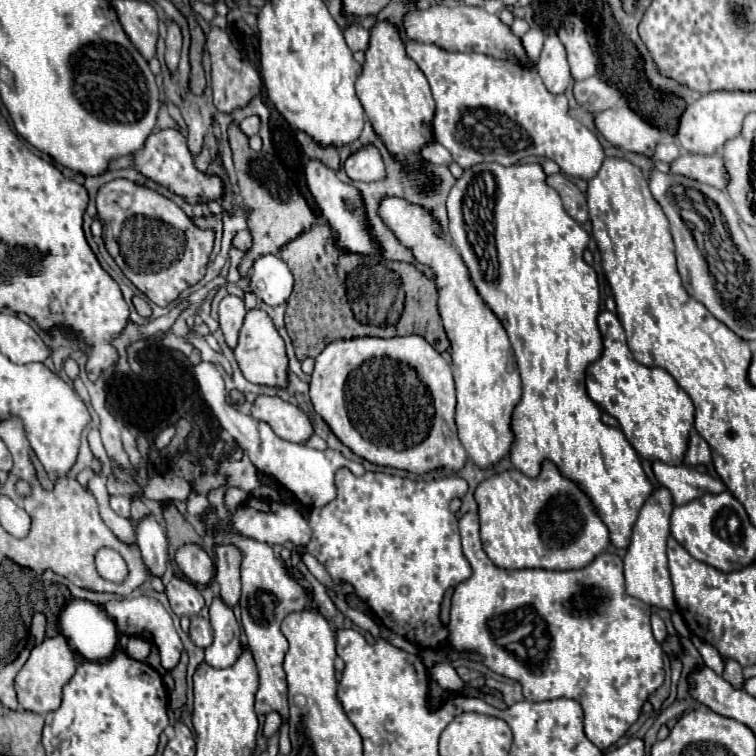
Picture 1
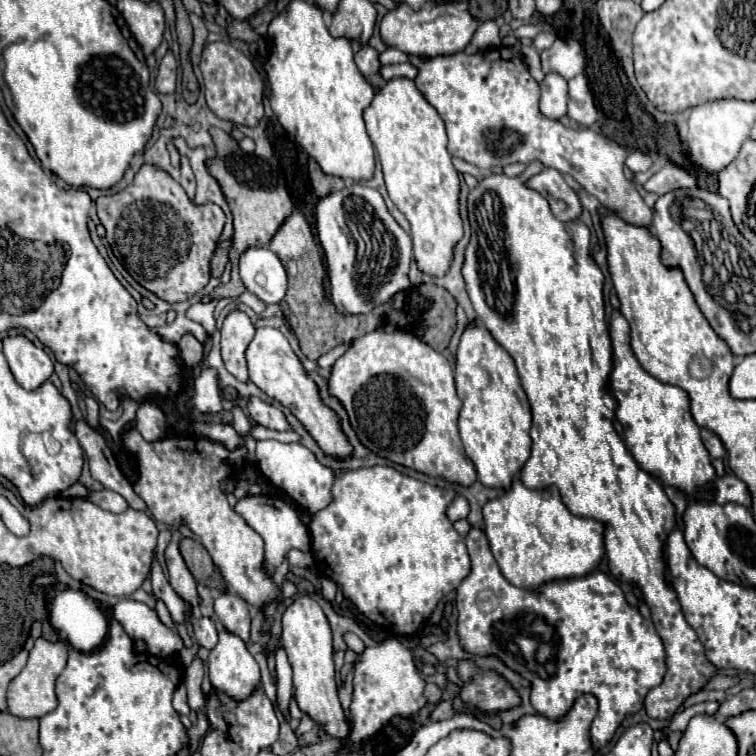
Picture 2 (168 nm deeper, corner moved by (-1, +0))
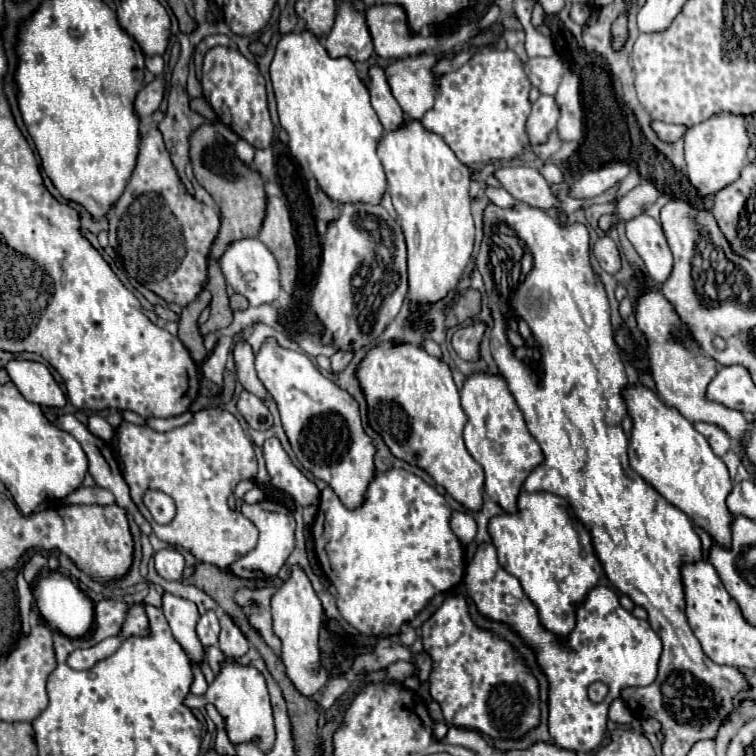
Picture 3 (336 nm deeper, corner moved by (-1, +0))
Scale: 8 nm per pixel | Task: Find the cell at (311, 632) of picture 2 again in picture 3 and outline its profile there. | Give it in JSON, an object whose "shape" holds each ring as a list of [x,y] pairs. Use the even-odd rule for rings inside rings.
{"shape":[[[293,566],[291,578],[277,590],[271,600],[271,616],[273,616],[273,630],[283,642],[281,660],[287,668],[287,676],[295,684],[295,688],[303,694],[313,698],[325,684],[327,684],[327,670],[321,664],[321,648],[319,648],[319,630],[323,622],[323,606],[311,588],[309,578],[299,566]]]}

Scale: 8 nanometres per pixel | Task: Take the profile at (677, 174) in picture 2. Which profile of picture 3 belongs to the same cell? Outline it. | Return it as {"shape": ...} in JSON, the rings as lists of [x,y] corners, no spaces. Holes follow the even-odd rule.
{"shape":[[[647,180],[641,182],[629,194],[625,194],[623,198],[619,198],[619,202],[617,202],[617,214],[613,214],[613,216],[601,216],[599,228],[601,230],[609,230],[613,224],[617,224],[617,220],[625,222],[625,220],[631,220],[631,216],[639,216],[659,196],[661,196],[661,190],[653,182],[647,182]]]}

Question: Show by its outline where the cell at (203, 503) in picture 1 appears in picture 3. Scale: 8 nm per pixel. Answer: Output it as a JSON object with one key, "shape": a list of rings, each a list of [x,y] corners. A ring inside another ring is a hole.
{"shape":[[[163,548],[155,552],[155,570],[165,580],[183,580],[185,558],[175,548]]]}

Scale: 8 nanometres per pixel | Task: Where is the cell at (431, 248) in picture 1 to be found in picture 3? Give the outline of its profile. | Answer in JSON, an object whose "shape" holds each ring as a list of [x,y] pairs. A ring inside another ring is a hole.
{"shape":[[[469,374],[461,388],[461,406],[469,418],[463,430],[465,446],[475,462],[479,462],[485,470],[485,494],[503,510],[511,512],[525,478],[543,462],[543,452],[537,440],[529,434],[523,412],[519,410],[507,380],[501,374]]]}

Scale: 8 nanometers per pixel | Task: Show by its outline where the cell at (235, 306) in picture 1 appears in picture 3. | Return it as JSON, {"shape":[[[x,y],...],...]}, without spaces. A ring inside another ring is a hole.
{"shape":[[[243,338],[233,348],[233,360],[235,360],[235,374],[237,374],[239,384],[247,392],[251,392],[251,394],[255,394],[259,398],[269,398],[265,386],[259,382],[259,378],[255,374],[255,368],[253,368],[253,350],[251,350],[251,346]]]}

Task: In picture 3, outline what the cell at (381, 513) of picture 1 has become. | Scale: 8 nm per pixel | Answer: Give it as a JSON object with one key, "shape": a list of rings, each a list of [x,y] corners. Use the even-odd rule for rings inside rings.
{"shape":[[[403,468],[377,472],[363,504],[353,510],[343,506],[331,486],[325,486],[311,534],[319,564],[337,588],[343,620],[363,634],[395,636],[435,594],[459,584],[465,574],[465,546],[449,528],[449,518],[447,500]]]}

